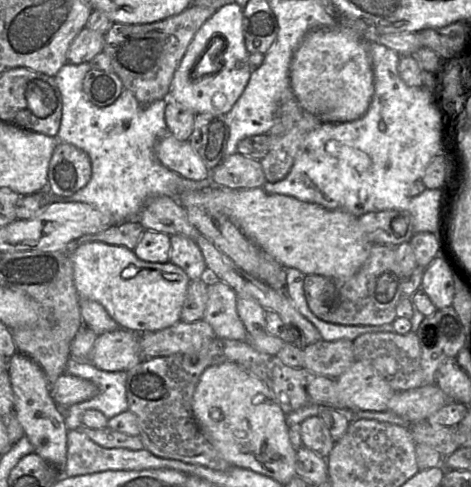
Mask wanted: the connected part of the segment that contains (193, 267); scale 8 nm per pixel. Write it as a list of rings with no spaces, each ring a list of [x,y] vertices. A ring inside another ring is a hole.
[[[172,235],[170,243],[169,262],[182,268],[191,281],[205,277],[207,266],[202,252],[194,240],[183,235]]]

